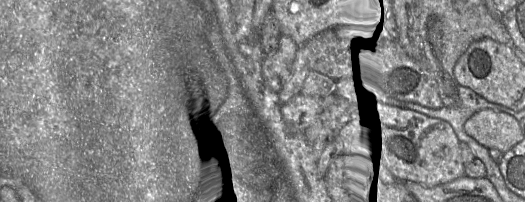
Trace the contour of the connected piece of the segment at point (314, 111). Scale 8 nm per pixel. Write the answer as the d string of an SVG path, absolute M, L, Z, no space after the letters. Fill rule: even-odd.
M299 94L282 105L282 116L288 128L300 133L310 128L321 113L321 99Z

